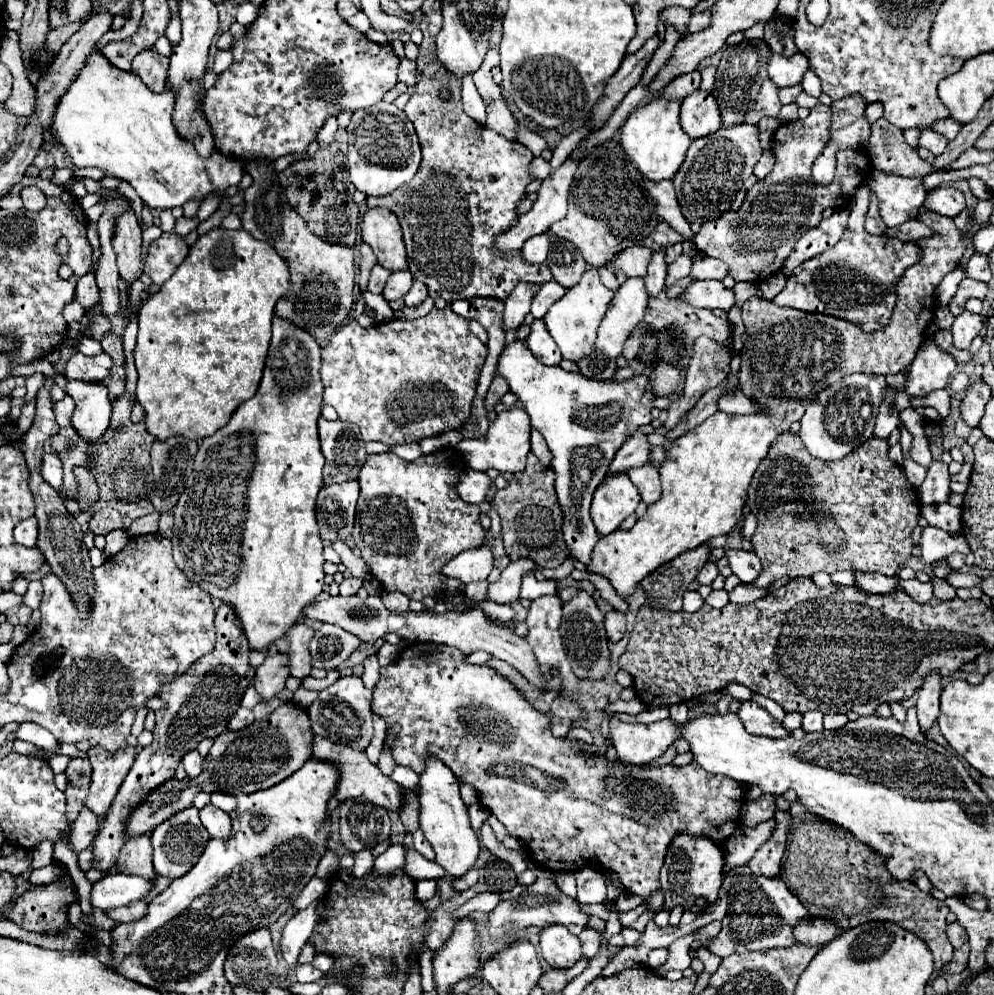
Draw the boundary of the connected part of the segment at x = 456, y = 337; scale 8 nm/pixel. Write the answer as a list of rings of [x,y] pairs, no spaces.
[[[449,307],[433,309],[429,315],[403,321],[391,319],[373,327],[361,327],[355,319],[347,321],[321,349],[321,379],[325,385],[323,401],[335,407],[339,419],[359,425],[363,441],[381,441],[387,445],[405,445],[459,429],[469,417],[481,367],[487,359],[487,347],[471,333],[469,323]]]

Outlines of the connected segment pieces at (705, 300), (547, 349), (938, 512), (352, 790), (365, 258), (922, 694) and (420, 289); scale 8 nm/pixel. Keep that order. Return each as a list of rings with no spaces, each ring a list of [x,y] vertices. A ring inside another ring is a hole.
[[[713,279],[695,281],[693,285],[689,285],[689,289],[681,297],[687,303],[703,309],[731,311],[731,307],[735,305],[735,293],[727,289],[721,281],[713,281]]]
[[[535,319],[531,323],[531,335],[527,337],[527,347],[531,349],[531,353],[545,365],[559,365],[561,363],[561,353],[559,347],[555,345],[555,341],[549,337],[545,323],[541,319]]]
[[[949,503],[943,505],[923,505],[921,515],[929,521],[931,527],[939,527],[947,533],[955,533],[961,529],[961,507],[953,507]]]
[[[315,735],[313,741],[313,757],[317,759],[325,759],[335,763],[335,767],[339,769],[339,785],[335,791],[335,799],[345,801],[349,797],[365,797],[369,799],[373,805],[385,807],[387,811],[399,811],[399,805],[403,805],[403,795],[401,795],[401,787],[391,779],[385,777],[377,765],[373,765],[365,753],[359,753],[355,749],[347,749],[347,745],[335,745],[331,741],[327,741],[325,737]]]
[[[361,243],[361,245],[359,245],[359,281],[357,281],[357,285],[359,285],[361,291],[367,289],[369,273],[371,273],[371,269],[375,267],[375,263],[377,263],[377,257],[373,255],[371,247],[369,247],[367,243]]]
[[[931,673],[923,687],[917,693],[917,721],[923,733],[931,729],[931,725],[939,717],[939,695],[941,695],[941,677]]]
[[[413,281],[411,291],[405,295],[405,305],[407,307],[417,307],[425,301],[425,297],[427,297],[427,287],[421,281]]]

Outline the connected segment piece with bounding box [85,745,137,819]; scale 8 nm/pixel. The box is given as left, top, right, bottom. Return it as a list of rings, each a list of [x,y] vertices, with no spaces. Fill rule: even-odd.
[[[127,745],[127,749],[119,749],[119,753],[107,753],[107,749],[95,749],[95,747],[89,749],[93,775],[85,807],[89,807],[99,819],[105,819],[111,801],[115,799],[135,757],[137,747],[133,745]]]

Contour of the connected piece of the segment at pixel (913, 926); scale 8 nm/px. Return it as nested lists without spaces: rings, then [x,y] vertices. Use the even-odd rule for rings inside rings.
[[[799,801],[791,803],[789,811],[793,825],[787,833],[787,859],[783,855],[781,879],[811,915],[831,917],[843,931],[867,921],[891,921],[927,943],[937,969],[953,957],[953,947],[945,933],[945,915],[949,913],[945,901],[933,899],[909,881],[893,879],[883,865],[883,857],[869,845],[863,845],[843,827],[811,815]]]

